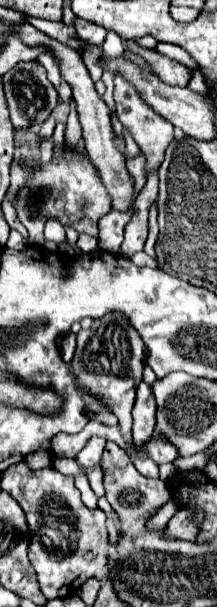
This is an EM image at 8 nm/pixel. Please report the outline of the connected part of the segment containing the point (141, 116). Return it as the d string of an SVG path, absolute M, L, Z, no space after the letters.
M118 76L114 78L114 100L116 100L116 116L122 122L122 126L126 126L132 134L132 138L138 142L140 150L146 156L146 176L158 172L162 160L164 160L164 152L168 148L168 144L174 140L174 128L172 124L164 122L164 118L160 118L156 112L152 112L152 108L148 108L148 104L144 104L144 100L140 100L136 96L136 92L132 92L132 86L126 80L120 80Z

